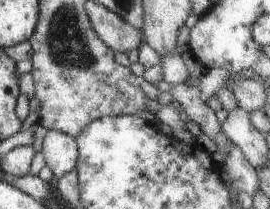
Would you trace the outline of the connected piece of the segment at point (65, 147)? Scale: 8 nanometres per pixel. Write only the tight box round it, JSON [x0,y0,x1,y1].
[41,130,79,179]

